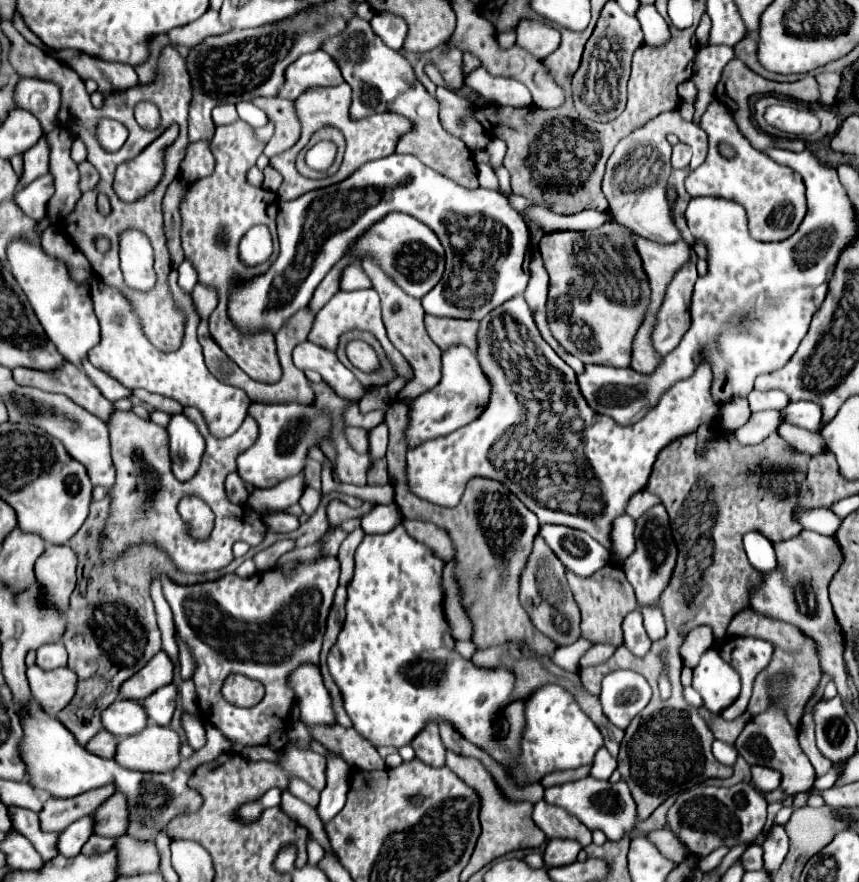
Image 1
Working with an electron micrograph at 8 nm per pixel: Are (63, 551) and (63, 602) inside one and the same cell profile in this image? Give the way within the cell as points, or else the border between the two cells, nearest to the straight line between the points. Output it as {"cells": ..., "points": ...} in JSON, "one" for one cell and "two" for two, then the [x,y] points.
{"cells":"one","points":[[62,577]]}

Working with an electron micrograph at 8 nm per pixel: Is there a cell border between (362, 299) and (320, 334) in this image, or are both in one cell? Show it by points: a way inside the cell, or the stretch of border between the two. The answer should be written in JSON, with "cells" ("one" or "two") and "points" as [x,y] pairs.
{"cells":"one","points":[[340,300]]}

